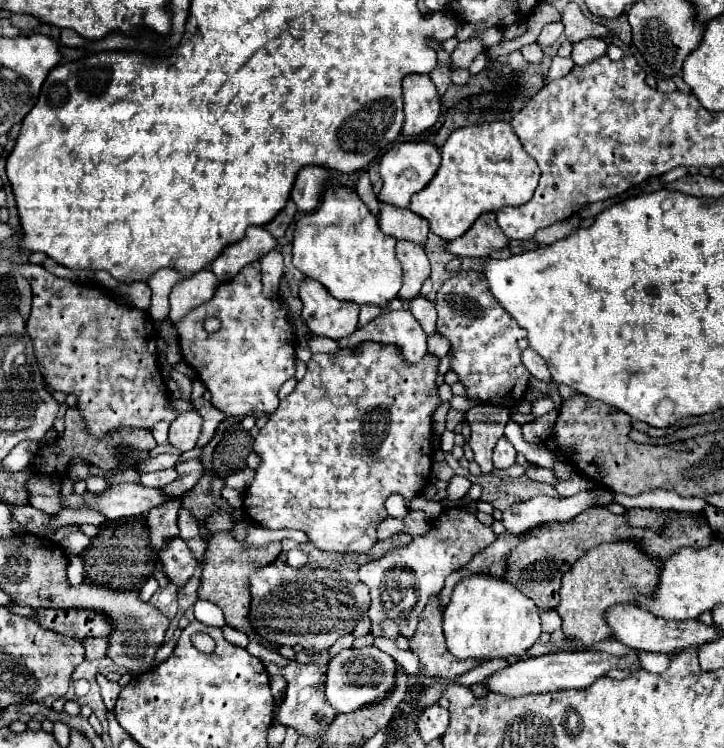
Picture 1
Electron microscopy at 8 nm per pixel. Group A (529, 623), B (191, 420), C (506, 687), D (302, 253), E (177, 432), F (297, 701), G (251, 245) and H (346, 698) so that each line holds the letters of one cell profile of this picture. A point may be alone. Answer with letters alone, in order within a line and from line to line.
A
B E
C
D
F
G
H

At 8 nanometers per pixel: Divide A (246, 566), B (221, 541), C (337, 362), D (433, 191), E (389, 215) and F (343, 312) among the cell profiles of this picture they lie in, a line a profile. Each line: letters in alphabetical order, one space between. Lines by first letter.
A B
C
D
E
F

